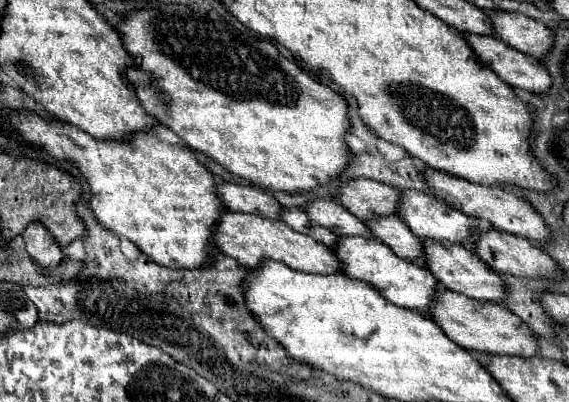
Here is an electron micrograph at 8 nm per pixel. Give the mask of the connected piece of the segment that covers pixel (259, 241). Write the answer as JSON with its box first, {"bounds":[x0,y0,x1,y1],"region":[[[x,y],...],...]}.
{"bounds":[214,211,342,275],"region":[[[226,211],[222,215],[222,219],[218,221],[218,225],[214,227],[214,237],[216,237],[218,249],[224,255],[234,257],[240,265],[244,265],[248,269],[258,267],[262,263],[262,259],[272,259],[272,261],[282,261],[288,267],[292,267],[296,271],[304,271],[304,273],[330,275],[330,273],[342,271],[342,263],[338,261],[338,257],[332,249],[328,249],[324,243],[314,241],[308,235],[296,233],[280,219],[272,221],[272,219],[264,219],[264,217],[250,215],[250,213]]]}

